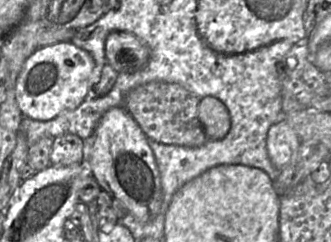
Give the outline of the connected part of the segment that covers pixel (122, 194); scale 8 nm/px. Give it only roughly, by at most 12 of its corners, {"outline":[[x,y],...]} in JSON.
{"outline":[[109,109],[84,163],[140,222],[163,201],[148,138]]}

